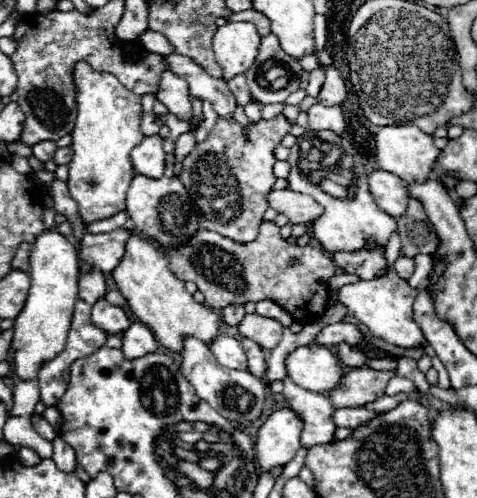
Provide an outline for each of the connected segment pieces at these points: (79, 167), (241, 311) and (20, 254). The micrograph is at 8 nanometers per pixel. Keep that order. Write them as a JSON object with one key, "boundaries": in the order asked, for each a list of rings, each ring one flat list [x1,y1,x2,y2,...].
{"boundaries":[[[79,61,73,69,73,85,75,85,75,99,77,99,77,121,71,131,71,149,73,149,73,159,67,165,69,167,69,195,77,201,81,219,91,223,99,219,107,219,119,211,125,209,125,195,129,189,129,183,133,179,133,165,131,165,131,149,143,141,143,133,139,129,141,117,143,117,143,107,141,107,141,97,129,91,115,75,105,73,105,71,95,71,91,69,89,63]],[[231,303,227,305,223,311,221,311,221,319,227,323,227,325,237,325,245,315,245,307,239,305,239,303]],[[21,243,15,257,13,257,13,269,19,271,29,271,29,253,31,253,31,245,29,243]]]}

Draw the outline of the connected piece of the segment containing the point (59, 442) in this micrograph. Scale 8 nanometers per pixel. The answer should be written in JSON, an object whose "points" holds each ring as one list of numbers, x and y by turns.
{"points":[[55,435,55,439,51,441,53,443,53,461,55,465,61,469,61,471,73,471,75,465,77,465,77,459,75,459,75,451,69,443,63,441,61,435]]}

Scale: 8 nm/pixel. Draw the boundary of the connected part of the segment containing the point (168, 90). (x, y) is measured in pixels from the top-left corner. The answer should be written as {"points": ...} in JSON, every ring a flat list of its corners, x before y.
{"points":[[163,71,159,77,159,89,157,89,157,99,167,105,167,109,177,115,183,121,189,121,193,115,191,107,191,95,187,89,187,81,173,71]]}

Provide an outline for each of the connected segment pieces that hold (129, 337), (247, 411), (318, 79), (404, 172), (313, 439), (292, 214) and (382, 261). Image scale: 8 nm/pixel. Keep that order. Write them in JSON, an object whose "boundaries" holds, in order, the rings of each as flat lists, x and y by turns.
{"boundaries":[[[141,321,131,323,131,327,127,329,127,333,121,333,121,351,125,355,125,359,137,359,143,357,147,353,157,351,157,341,151,333,151,329,147,325,143,325]],[[183,337,183,349,181,349,181,371,185,379,195,387,197,397,209,403,219,415,223,415,229,421,253,421,261,415,261,409,265,405,265,385,261,379,253,377,249,371,229,369,223,367,209,347,195,337]],[[315,69,315,71,309,73,307,87,305,87,305,91,307,91,309,97,317,97,317,95,319,95,319,89,321,89,321,85,323,85,323,79,325,79,323,69]],[[387,125,387,127,379,127,379,131,375,135,375,151,377,151,379,167,383,171,395,173,397,177,401,177,407,183,425,181,427,177,431,177,433,163,435,163,435,159,439,155,439,149,435,147,433,137,423,133,415,125]],[[289,377,283,379,285,389,285,407,295,411,295,415,303,421,303,431,301,431,301,445,305,449,315,447,315,445,325,445,333,441,335,433,335,423,331,419,335,407,323,393,313,393,307,389,301,389,295,385]],[[291,189,269,191,267,203,275,211,283,213,291,223,303,223,305,225,323,213,321,205,317,205,315,199,311,199,309,195,303,195,303,193,295,193]],[[337,251,333,253,333,261,345,273,357,275,359,279,375,279,379,275,385,275,389,269,385,251,377,251,377,261,375,251]]]}

